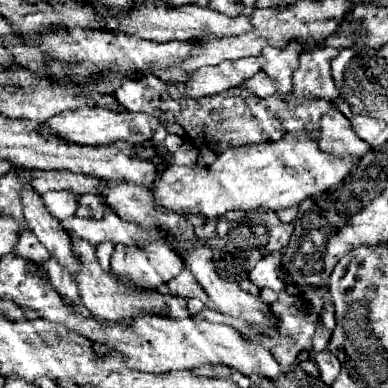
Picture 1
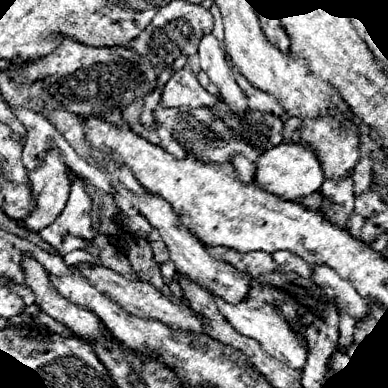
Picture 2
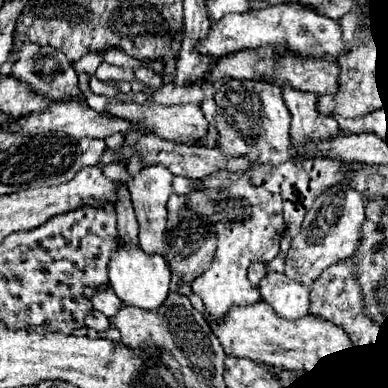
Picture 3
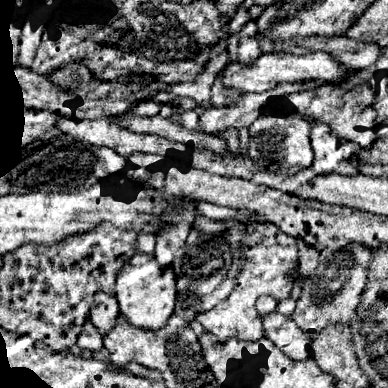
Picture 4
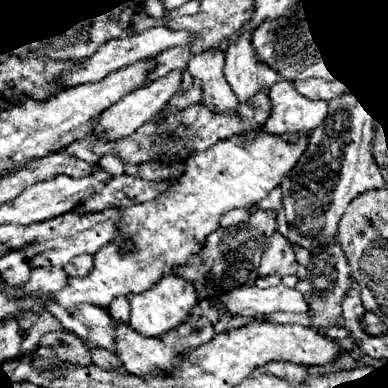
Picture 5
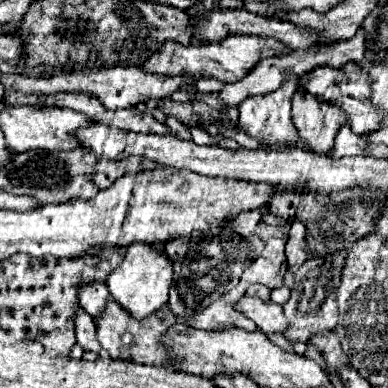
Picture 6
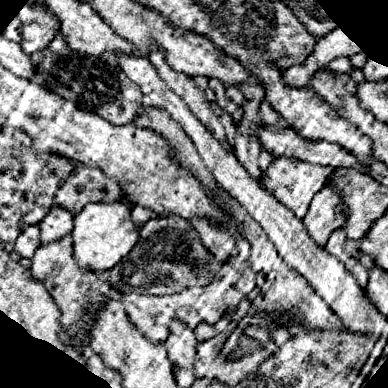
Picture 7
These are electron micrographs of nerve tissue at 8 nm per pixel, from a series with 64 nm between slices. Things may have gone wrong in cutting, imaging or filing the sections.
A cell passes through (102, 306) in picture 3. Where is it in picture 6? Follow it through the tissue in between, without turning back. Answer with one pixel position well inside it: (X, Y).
(94, 299)

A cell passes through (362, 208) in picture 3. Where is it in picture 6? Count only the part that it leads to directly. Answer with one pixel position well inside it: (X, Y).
(313, 307)

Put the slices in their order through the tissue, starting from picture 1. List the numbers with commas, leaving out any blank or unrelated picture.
1, 5, 2, 6, 7, 4, 3

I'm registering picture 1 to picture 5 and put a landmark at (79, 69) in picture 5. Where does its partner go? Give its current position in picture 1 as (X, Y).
(157, 21)

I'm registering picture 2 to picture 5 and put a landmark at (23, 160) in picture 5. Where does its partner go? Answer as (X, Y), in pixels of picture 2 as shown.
(228, 355)

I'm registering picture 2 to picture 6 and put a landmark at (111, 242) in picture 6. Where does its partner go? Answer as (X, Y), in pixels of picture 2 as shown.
(292, 212)

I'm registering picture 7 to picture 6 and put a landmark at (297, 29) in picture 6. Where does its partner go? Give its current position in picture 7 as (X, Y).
(382, 134)

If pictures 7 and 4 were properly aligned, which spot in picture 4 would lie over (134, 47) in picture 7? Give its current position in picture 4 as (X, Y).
(83, 113)

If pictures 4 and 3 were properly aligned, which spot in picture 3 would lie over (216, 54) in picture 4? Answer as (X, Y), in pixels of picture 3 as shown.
(170, 20)

